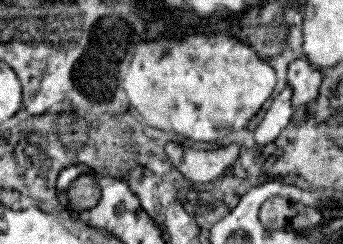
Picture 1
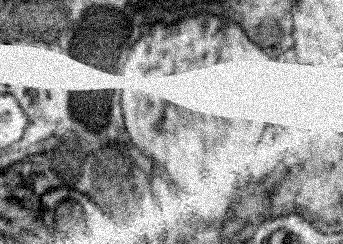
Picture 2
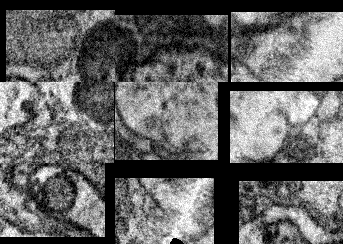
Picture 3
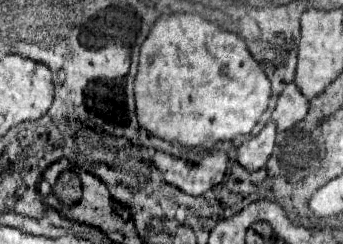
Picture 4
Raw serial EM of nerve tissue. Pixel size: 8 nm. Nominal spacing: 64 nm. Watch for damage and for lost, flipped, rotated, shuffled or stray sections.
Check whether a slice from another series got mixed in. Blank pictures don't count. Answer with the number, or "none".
none

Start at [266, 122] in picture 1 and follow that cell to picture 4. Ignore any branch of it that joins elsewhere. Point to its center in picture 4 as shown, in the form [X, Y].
[253, 154]

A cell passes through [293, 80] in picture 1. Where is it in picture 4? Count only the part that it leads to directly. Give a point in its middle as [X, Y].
[292, 107]

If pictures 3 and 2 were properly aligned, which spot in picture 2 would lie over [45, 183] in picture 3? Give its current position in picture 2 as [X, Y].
[51, 206]

